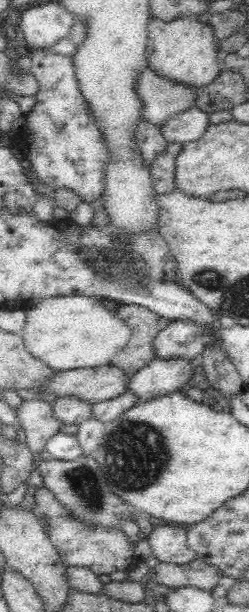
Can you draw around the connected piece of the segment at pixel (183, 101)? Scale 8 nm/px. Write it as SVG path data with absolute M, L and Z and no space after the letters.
M147 66L137 84L137 91L142 97L144 107L143 118L158 125L166 118L195 108L198 90L199 88L187 88L182 84L165 80Z

